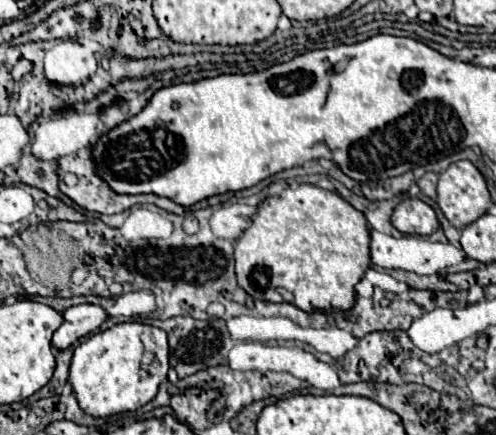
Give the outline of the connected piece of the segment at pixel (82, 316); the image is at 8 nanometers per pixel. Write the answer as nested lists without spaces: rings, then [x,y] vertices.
[[[79,304],[67,308],[61,316],[63,316],[63,324],[53,332],[51,338],[51,346],[55,350],[65,350],[73,346],[77,340],[99,330],[103,320],[107,318],[107,312],[101,306]]]

